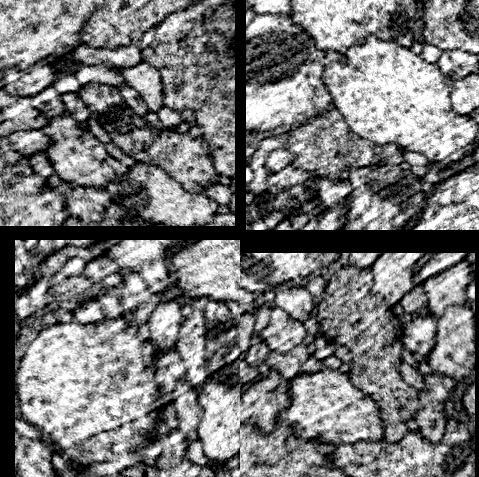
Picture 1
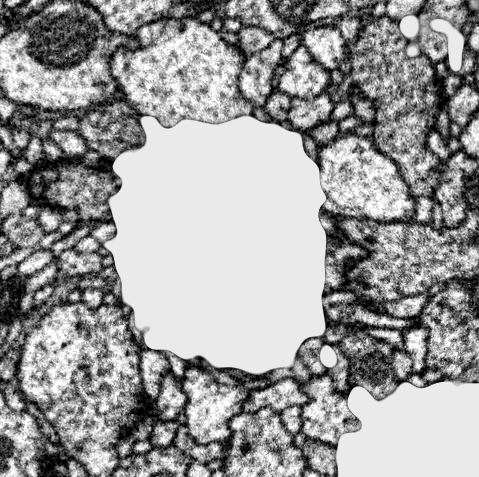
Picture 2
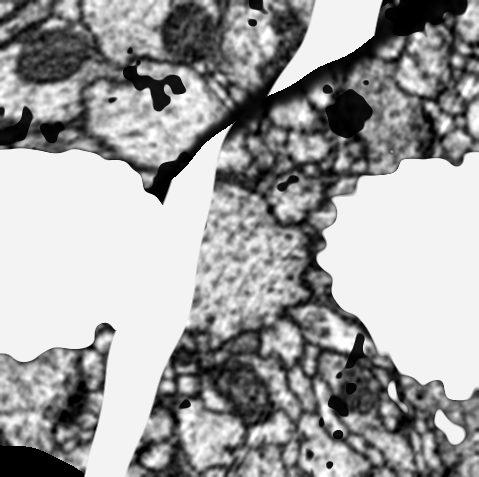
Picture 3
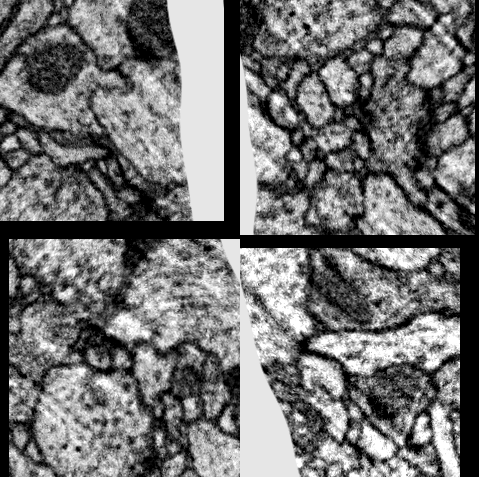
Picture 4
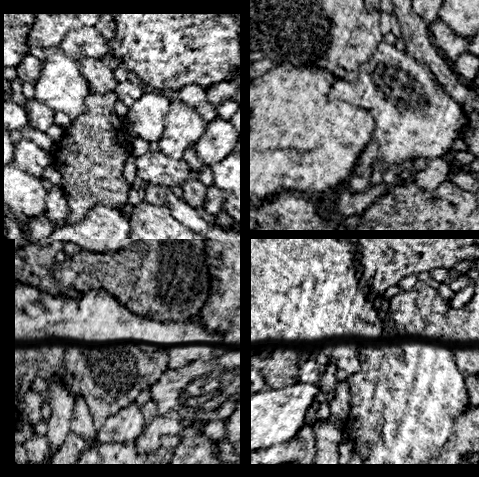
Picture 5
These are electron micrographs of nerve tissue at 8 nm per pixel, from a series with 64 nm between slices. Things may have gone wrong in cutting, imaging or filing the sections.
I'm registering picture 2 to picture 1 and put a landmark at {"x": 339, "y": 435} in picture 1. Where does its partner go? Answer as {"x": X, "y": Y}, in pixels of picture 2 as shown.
{"x": 362, "y": 208}

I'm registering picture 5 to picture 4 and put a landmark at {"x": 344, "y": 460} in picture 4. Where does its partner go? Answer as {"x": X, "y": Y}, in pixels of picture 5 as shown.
{"x": 157, "y": 433}

